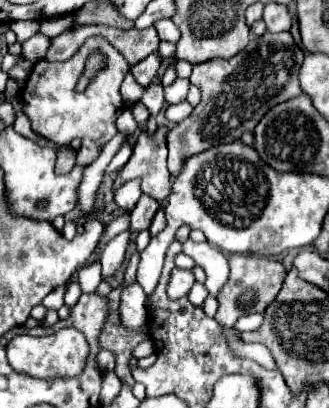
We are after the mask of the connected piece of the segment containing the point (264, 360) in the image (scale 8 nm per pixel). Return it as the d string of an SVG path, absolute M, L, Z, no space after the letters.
M222 327L223 334L230 344L230 350L234 350L234 354L238 354L240 358L252 358L254 362L258 362L260 366L268 368L268 370L276 370L276 362L270 356L270 350L266 346L259 343L242 342L233 328Z

